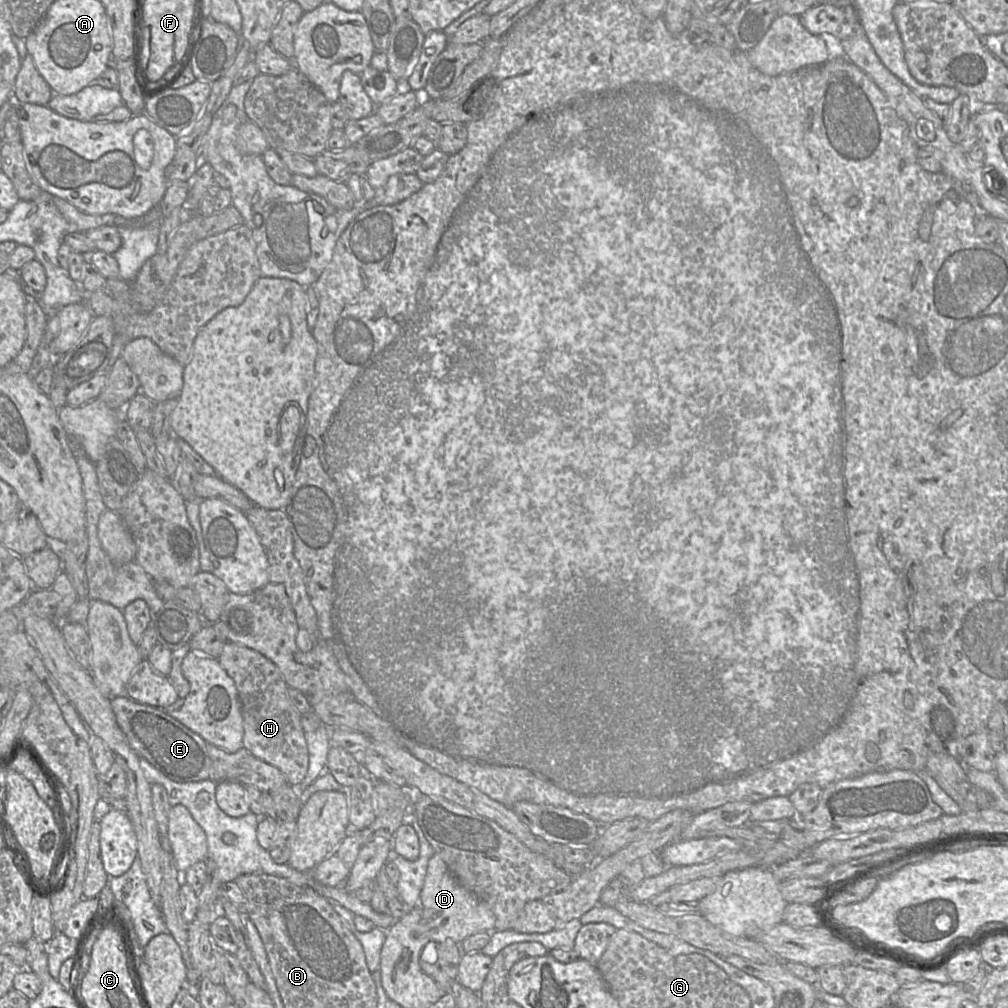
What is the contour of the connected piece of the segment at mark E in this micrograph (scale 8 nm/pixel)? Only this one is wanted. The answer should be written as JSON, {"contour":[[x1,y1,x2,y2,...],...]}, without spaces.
{"contour":[[126,695,111,699,111,708,129,747,140,761,145,761,157,772,175,782,192,782,209,778,211,759,207,742,199,734,165,713,163,709,136,702]]}

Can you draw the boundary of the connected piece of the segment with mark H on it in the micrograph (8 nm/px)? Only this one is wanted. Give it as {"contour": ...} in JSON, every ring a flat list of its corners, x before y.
{"contour":[[227,643,217,658,221,667,234,680,242,702,243,748,256,758,275,766,286,777,286,782,298,784,305,778,309,766,309,753,301,718,302,714,293,704,289,690,281,671,261,653,238,644]]}

